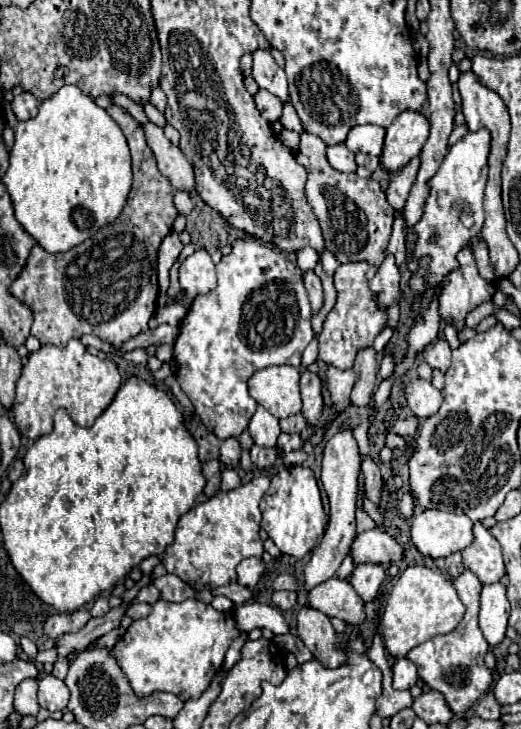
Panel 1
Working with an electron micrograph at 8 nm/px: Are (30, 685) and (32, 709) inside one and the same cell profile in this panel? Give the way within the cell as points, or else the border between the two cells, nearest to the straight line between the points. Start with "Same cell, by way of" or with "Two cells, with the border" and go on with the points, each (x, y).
Same cell, by way of (26, 697)

